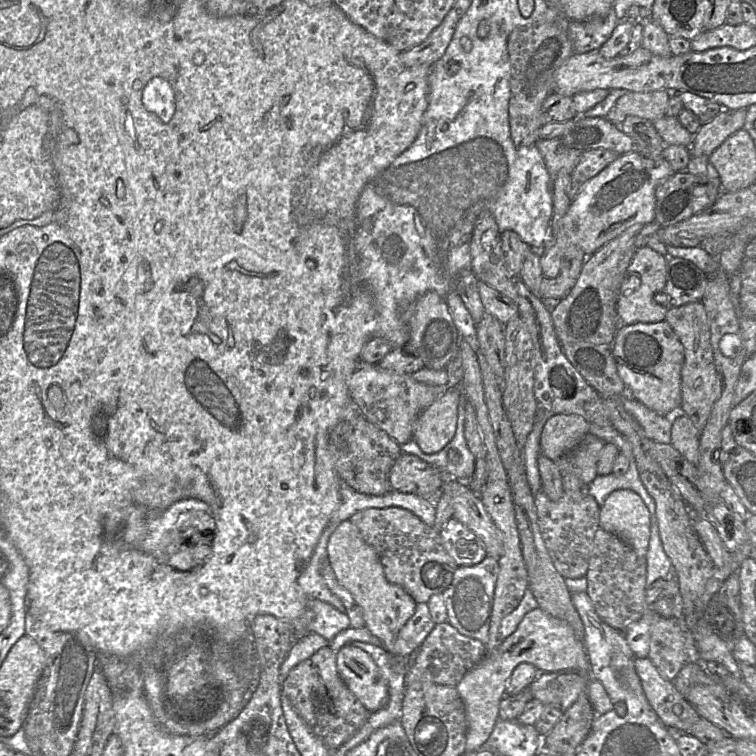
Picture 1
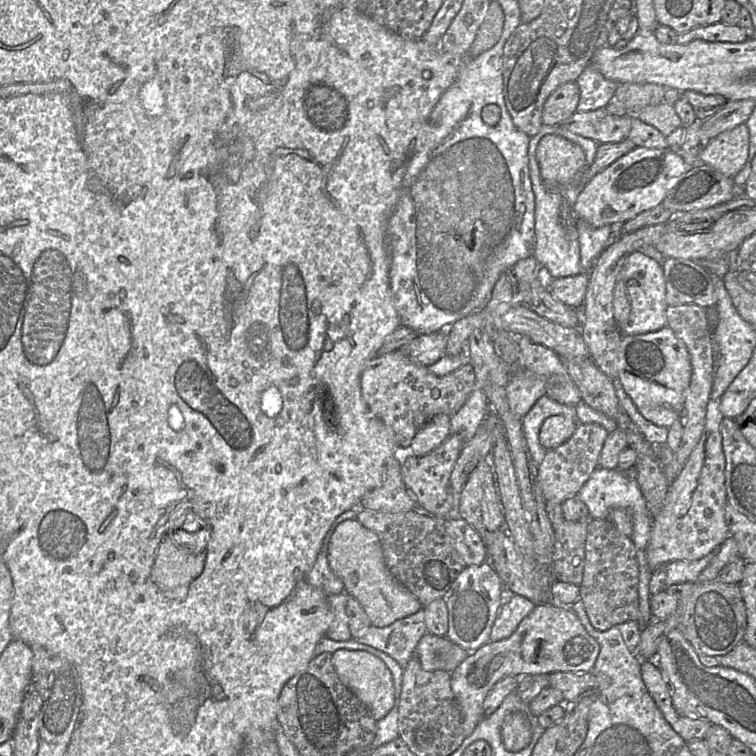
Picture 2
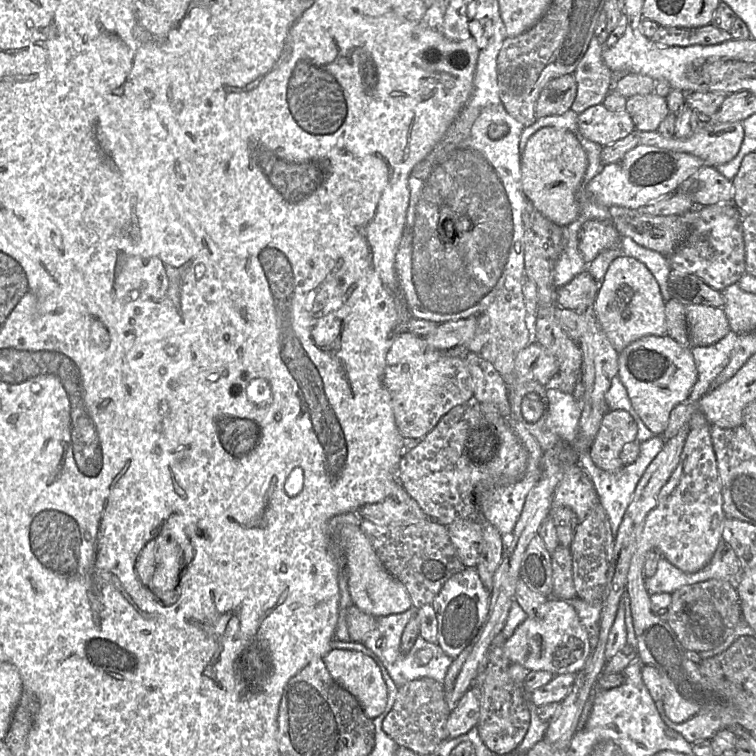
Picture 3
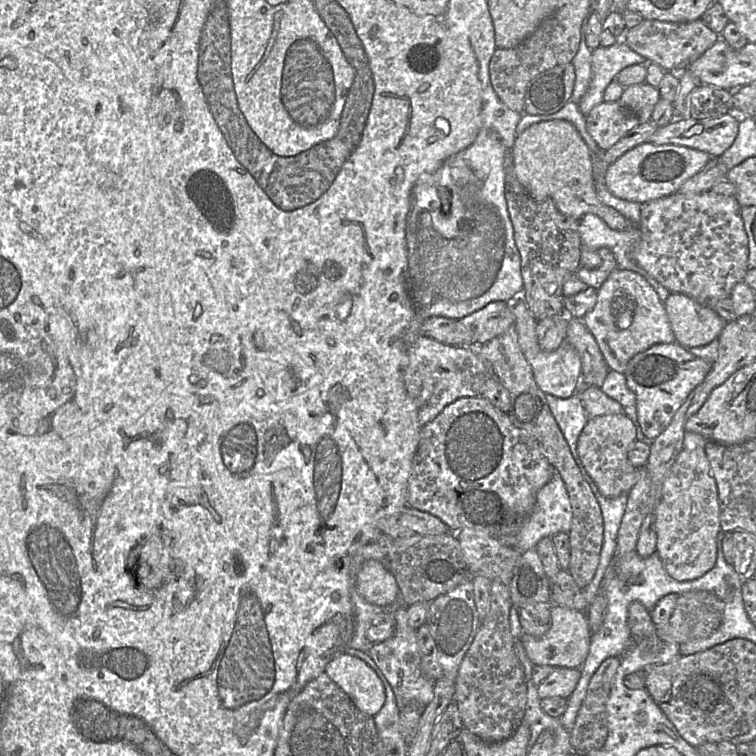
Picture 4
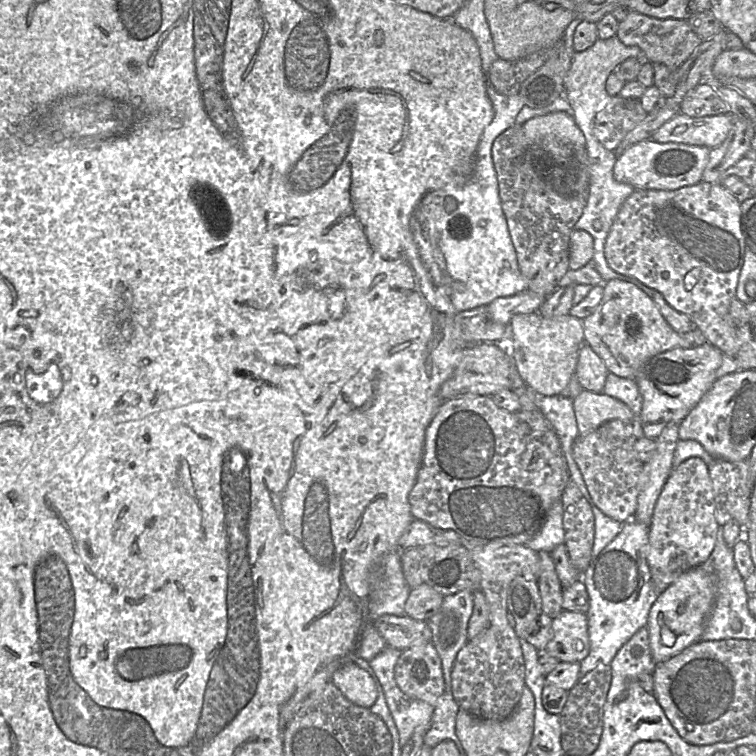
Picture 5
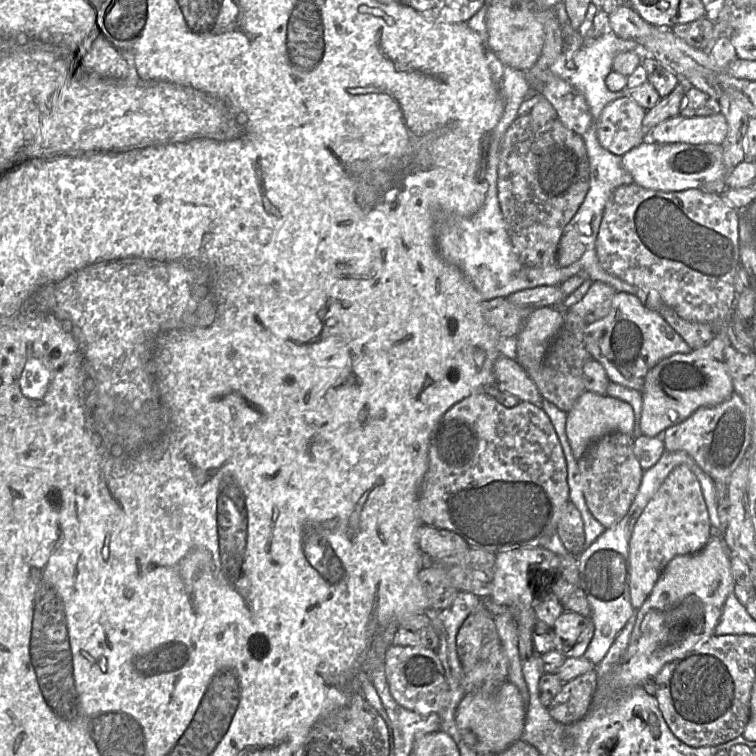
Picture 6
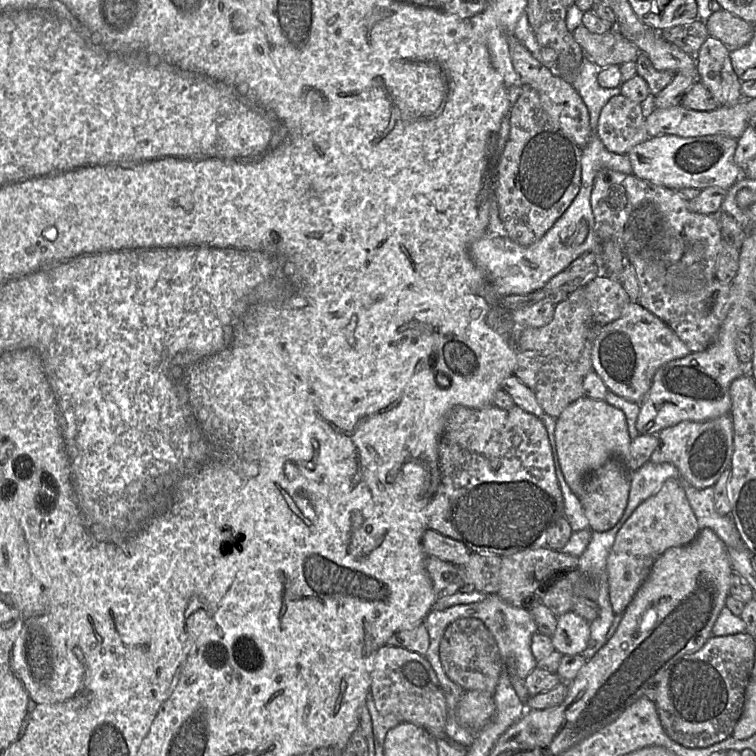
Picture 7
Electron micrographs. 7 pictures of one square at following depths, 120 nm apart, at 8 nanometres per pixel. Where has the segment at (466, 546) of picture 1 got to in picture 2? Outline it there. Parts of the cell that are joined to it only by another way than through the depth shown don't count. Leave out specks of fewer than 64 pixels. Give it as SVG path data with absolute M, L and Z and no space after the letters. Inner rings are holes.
M450 517L444 520L444 528L463 565L476 566L488 559L484 541L466 520Z

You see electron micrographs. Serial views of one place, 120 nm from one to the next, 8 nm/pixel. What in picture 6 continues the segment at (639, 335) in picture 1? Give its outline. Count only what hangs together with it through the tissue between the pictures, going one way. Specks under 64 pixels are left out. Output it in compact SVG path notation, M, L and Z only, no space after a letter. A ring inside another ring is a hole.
M715 336L707 345L688 353L676 353L658 362L648 373L643 387L643 410L640 420L644 435L661 437L670 427L678 425L701 407L717 406L734 394L734 385L724 355L725 343Z

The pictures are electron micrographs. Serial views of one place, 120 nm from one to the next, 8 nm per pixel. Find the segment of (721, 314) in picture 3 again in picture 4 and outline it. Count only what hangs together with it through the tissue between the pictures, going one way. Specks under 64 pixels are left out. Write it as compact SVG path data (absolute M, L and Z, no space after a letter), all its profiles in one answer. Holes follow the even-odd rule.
M671 293L664 306L676 342L685 348L701 347L717 340L726 324L714 309L684 294Z

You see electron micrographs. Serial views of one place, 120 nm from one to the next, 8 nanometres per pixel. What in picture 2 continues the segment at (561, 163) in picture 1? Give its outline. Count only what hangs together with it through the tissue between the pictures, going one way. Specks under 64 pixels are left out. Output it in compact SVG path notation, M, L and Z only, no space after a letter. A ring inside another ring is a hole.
M542 125L540 131L529 139L528 159L529 172L532 189L535 196L535 234L536 241L533 256L541 266L548 269L549 273L555 278L578 275L582 272L580 262L579 233L577 229L578 218L572 210L569 198L565 197L562 189L569 186L570 182L563 187L548 189L542 179L540 167L536 157L536 149L540 140L546 135L556 135L577 144L585 155L585 168L588 168L594 161L598 143L591 139L576 135L560 125Z

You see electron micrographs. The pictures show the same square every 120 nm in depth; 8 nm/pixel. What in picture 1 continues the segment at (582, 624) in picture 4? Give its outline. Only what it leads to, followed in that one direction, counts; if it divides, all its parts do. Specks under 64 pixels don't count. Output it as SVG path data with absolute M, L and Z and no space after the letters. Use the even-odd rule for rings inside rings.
M540 608L527 613L516 631L470 670L455 687L460 695L467 717L465 753L475 754L487 741L496 721L499 719L499 705L506 696L506 686L514 669L528 663L540 673L576 672L585 673L589 668L589 659L585 644L571 626L547 614Z

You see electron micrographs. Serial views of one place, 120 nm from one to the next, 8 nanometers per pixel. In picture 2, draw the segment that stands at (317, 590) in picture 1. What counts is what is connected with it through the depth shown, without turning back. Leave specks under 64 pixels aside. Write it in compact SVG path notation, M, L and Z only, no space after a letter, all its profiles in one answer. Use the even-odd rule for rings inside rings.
M336 521L330 528L329 534L325 536L321 552L319 553L313 568L307 575L307 582L322 590L327 596L346 592L342 581L331 570L327 557L329 540L338 524L340 524L340 522Z

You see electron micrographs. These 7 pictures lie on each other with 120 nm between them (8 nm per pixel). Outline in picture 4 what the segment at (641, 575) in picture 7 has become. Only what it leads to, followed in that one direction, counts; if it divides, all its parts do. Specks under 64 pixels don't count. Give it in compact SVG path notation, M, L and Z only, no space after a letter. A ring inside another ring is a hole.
M704 447L683 449L667 475L655 510L656 552L674 579L696 579L716 562L717 537L721 531L718 487Z

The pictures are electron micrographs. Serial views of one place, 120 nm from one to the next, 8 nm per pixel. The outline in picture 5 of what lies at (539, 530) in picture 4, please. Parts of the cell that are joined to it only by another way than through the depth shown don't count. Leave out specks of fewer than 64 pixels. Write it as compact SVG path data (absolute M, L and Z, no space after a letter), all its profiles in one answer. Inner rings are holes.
M562 499L553 504L548 512L546 522L540 533L527 543L527 547L535 551L551 553L555 547L565 543Z

